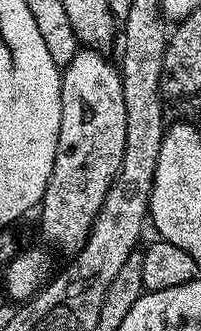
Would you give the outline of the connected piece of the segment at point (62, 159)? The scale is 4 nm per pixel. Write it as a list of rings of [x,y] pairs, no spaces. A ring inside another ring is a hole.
[[[89,47],[79,48],[78,53],[72,59],[72,63],[68,63],[62,70],[62,90],[60,91],[60,135],[56,143],[56,159],[52,163],[52,175],[48,179],[48,187],[42,196],[42,204],[40,206],[40,214],[42,213],[42,233],[50,241],[55,241],[58,245],[63,245],[67,249],[67,254],[73,255],[81,249],[82,244],[88,239],[92,223],[96,219],[96,215],[100,211],[100,207],[104,203],[104,195],[108,195],[108,187],[112,187],[112,179],[116,175],[116,171],[120,171],[122,160],[124,159],[124,135],[126,134],[126,116],[124,115],[124,87],[122,86],[122,74],[119,66],[114,65],[106,58],[105,52]]]

